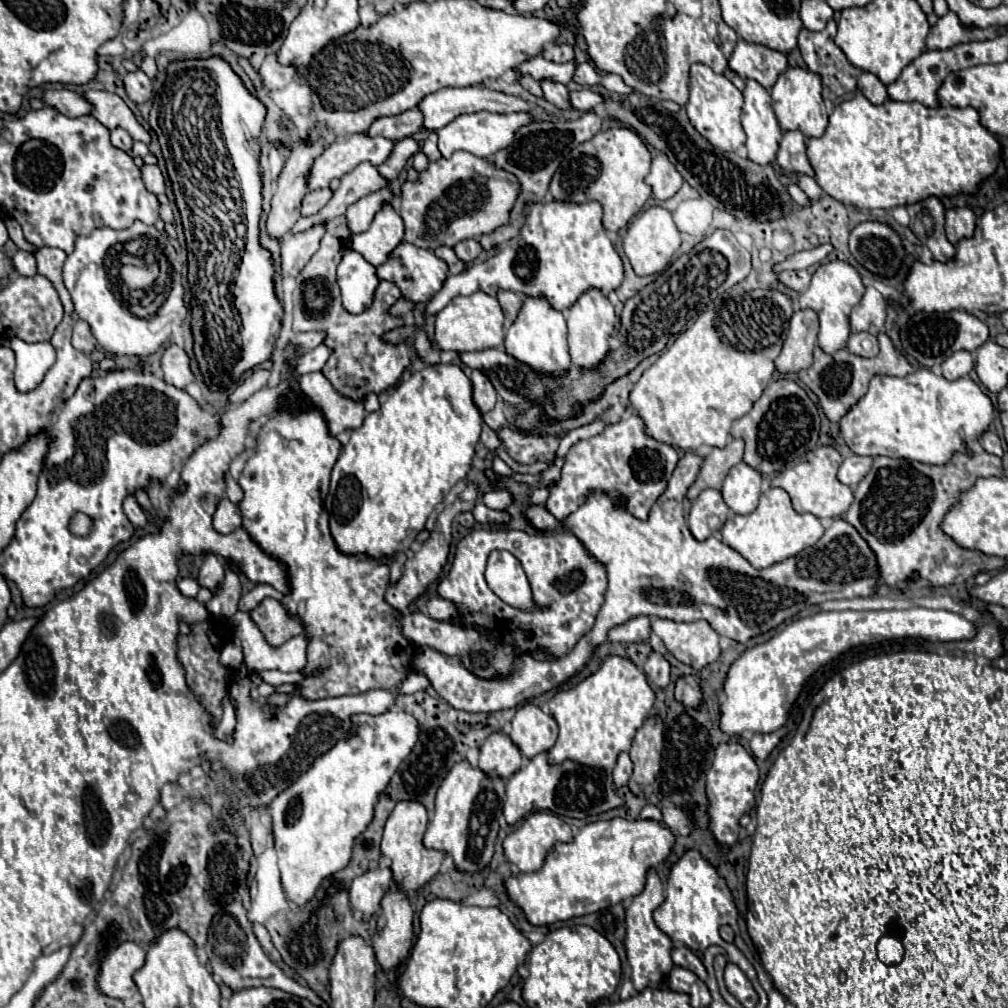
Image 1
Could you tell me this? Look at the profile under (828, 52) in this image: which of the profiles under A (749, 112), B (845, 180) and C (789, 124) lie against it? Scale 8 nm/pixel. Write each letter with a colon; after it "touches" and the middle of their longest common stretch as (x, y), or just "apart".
A: apart
B: touches (845, 97)
C: touches (821, 83)

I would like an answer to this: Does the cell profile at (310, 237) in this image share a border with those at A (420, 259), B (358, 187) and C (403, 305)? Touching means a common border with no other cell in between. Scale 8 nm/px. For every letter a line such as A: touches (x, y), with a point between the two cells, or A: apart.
A: apart
B: touches (306, 229)
C: apart

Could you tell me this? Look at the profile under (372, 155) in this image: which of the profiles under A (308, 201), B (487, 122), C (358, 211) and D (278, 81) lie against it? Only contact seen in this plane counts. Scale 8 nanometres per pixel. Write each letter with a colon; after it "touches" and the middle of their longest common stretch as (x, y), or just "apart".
A: touches (317, 189)
B: apart
C: apart
D: apart

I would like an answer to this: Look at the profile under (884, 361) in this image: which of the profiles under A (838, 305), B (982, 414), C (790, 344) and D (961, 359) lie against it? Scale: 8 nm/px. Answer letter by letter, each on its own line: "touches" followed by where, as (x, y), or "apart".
A: touches (830, 353)
B: touches (868, 387)
C: touches (811, 364)
D: apart

